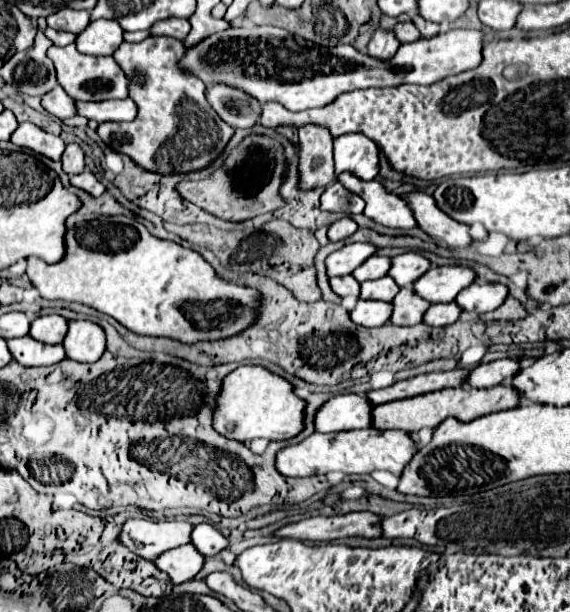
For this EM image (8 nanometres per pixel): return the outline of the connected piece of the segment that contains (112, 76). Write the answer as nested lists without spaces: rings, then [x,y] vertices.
[[[68,44],[64,48],[60,46],[48,48],[48,58],[54,62],[58,84],[74,100],[98,102],[98,100],[128,96],[128,80],[112,56],[86,56],[86,54],[80,54],[74,44]]]

